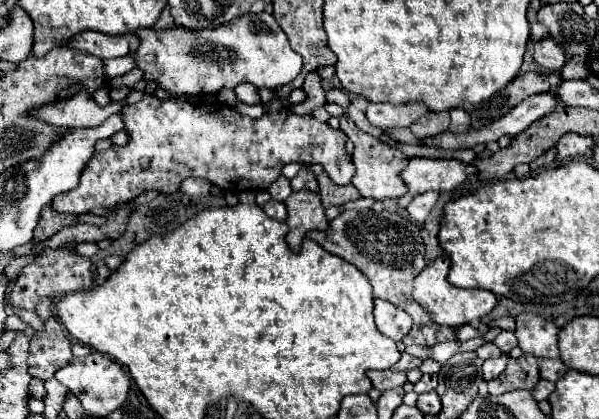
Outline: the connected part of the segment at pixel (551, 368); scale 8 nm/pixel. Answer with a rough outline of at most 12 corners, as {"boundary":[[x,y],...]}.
{"boundary":[[541,359],[539,375],[553,383],[565,375],[561,359]]}

